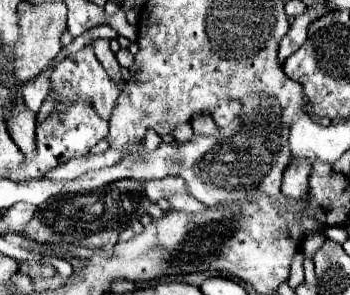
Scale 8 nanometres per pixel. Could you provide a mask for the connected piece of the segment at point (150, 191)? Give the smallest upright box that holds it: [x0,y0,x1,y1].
[143,178,187,202]

